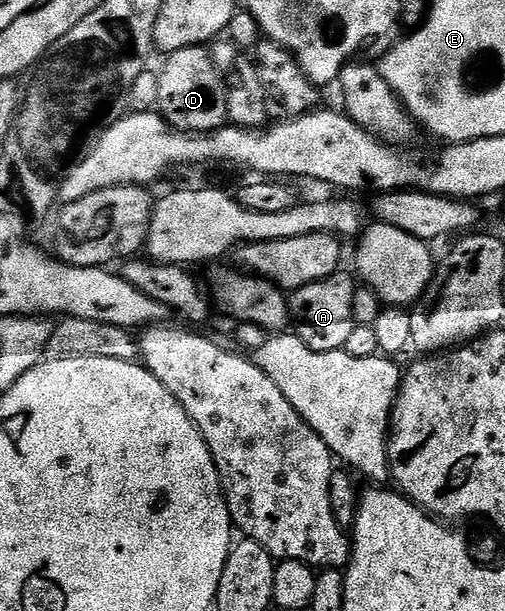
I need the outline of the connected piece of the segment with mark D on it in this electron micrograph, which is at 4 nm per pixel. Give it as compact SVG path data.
M205 47L185 48L169 53L166 65L160 68L157 111L176 130L201 134L214 132L227 123L226 91L218 71L214 69L214 57Z

